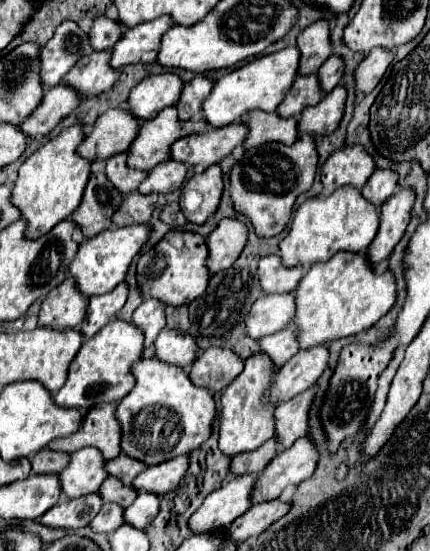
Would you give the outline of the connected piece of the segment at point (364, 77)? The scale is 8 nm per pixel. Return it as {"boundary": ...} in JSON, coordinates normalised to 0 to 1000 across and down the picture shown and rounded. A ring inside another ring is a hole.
{"boundary":[[[865,91],[865,98],[856,98],[833,116],[833,123],[823,127],[823,145],[828,145],[823,167],[828,167],[828,174],[833,171],[851,174],[879,156],[898,123],[907,120],[912,105],[916,105],[916,98],[893,98],[893,91]]]}

